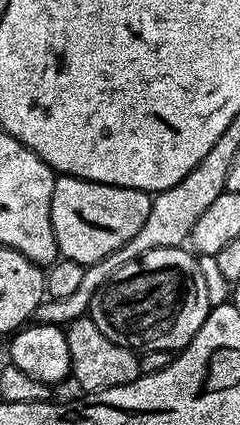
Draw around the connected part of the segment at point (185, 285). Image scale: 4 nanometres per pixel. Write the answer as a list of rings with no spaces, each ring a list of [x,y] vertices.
[[[172,246],[148,250],[143,256],[123,264],[123,268],[93,294],[87,316],[107,340],[128,350],[180,352],[188,346],[195,332],[199,332],[210,309],[207,284],[203,284],[197,258],[188,249]]]

